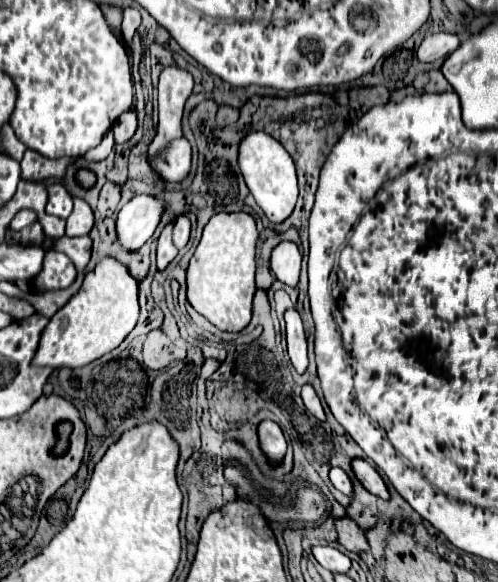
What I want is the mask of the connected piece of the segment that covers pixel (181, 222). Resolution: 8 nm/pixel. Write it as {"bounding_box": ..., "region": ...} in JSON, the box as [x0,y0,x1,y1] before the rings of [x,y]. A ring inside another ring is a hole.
{"bounding_box":[173,216,191,250],"region":[[[179,216],[173,226],[173,244],[177,250],[183,250],[187,246],[189,234],[191,234],[191,222],[185,216]]]}

